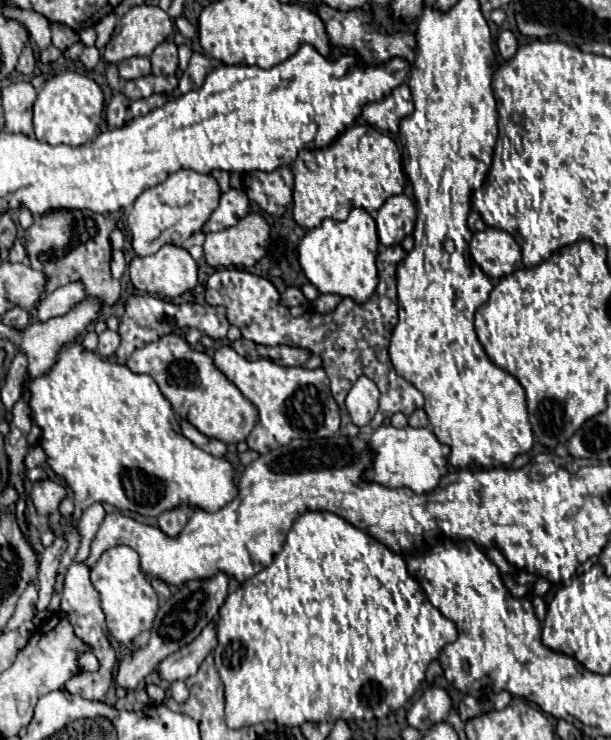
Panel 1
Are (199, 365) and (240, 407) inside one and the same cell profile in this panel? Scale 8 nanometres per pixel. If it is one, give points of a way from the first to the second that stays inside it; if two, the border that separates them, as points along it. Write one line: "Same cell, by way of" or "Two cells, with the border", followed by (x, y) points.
Same cell, by way of (236, 398)

